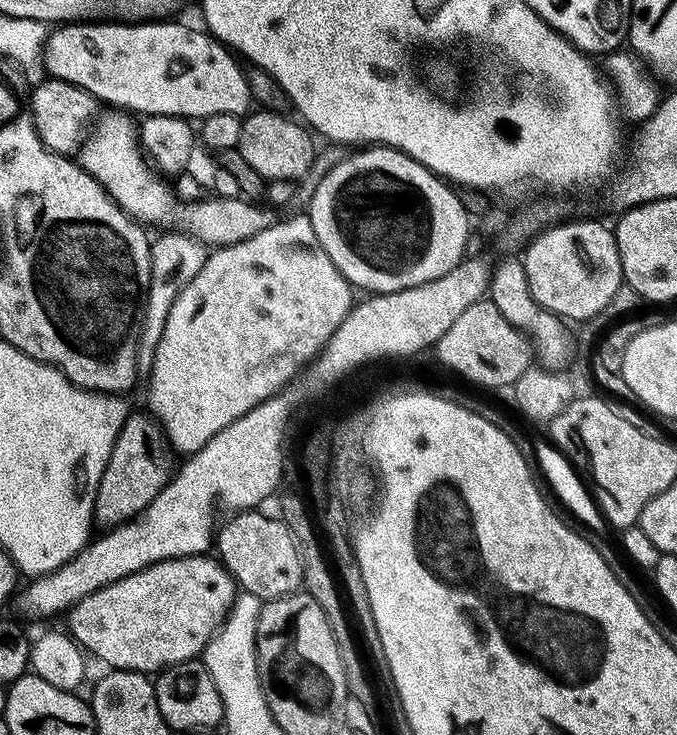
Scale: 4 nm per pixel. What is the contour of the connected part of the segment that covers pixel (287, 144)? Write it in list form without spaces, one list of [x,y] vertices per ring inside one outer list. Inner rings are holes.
[[[253,110],[243,117],[240,122],[240,142],[239,150],[242,158],[246,158],[246,162],[250,162],[250,166],[254,166],[254,170],[258,170],[258,174],[264,177],[265,181],[289,180],[297,178],[296,176],[304,176],[312,168],[312,159],[316,156],[316,148],[312,145],[314,139],[313,133],[309,131],[303,123],[291,120],[288,116],[283,116],[280,110]]]

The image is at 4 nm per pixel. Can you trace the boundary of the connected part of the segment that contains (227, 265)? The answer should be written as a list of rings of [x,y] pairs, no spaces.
[[[306,214],[292,216],[289,220],[277,219],[266,230],[254,234],[237,244],[225,244],[209,251],[204,257],[202,270],[194,274],[192,281],[180,291],[178,298],[174,298],[174,306],[170,306],[170,314],[166,318],[166,326],[158,334],[160,340],[156,344],[156,353],[152,356],[152,377],[148,380],[148,408],[157,424],[164,430],[165,437],[177,453],[191,454],[202,450],[204,446],[220,430],[230,426],[238,418],[242,418],[248,411],[253,410],[263,400],[281,391],[289,383],[287,381],[299,370],[303,369],[309,362],[316,360],[324,349],[331,335],[342,326],[346,314],[354,306],[354,289],[339,270],[330,262],[328,255],[323,252],[316,243],[314,226]]]

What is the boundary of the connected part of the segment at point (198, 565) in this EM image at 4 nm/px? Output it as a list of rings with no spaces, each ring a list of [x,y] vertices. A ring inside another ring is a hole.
[[[211,555],[174,557],[138,570],[78,601],[67,613],[67,631],[85,653],[97,656],[112,670],[156,674],[174,664],[195,660],[207,648],[233,611],[238,585],[219,559]]]

